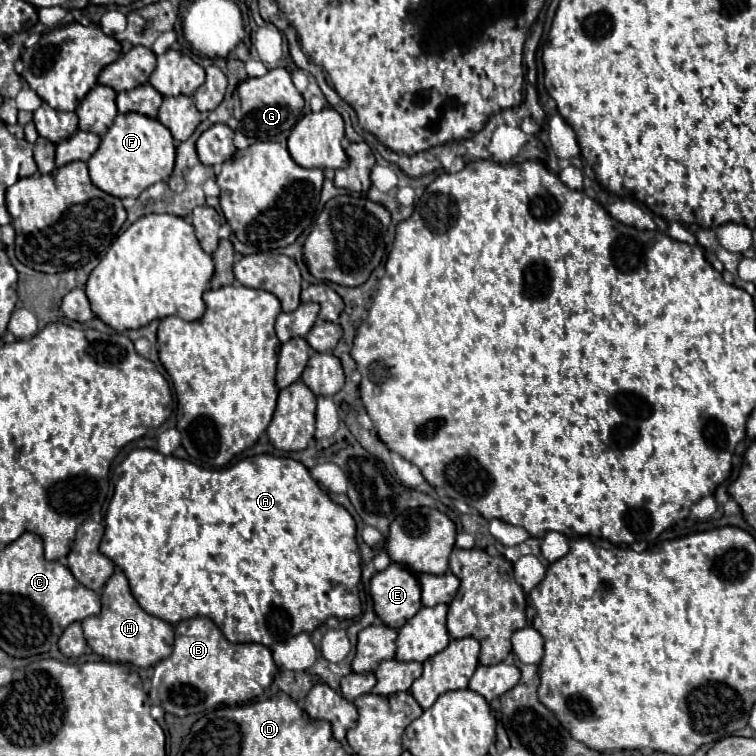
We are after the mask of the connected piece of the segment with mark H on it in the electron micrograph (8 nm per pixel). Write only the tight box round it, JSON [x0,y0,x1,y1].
[81,568,173,668]

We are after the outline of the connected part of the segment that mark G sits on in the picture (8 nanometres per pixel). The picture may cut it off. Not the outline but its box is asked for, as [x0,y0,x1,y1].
[237,68,303,146]

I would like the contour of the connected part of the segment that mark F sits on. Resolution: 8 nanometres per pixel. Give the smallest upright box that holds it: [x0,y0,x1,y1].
[87,112,175,198]

